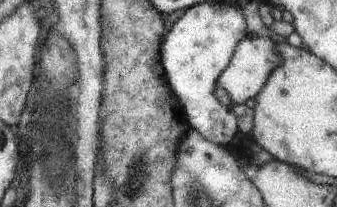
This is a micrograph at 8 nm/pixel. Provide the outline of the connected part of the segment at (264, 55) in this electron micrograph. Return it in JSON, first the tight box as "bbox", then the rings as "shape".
{"bbox":[216,33,282,105],"shape":[[[249,33],[249,36],[237,45],[229,66],[226,66],[216,82],[217,86],[227,90],[232,103],[243,105],[263,88],[268,74],[273,70],[273,67],[276,67],[282,61],[282,58],[274,51],[274,44],[275,42],[268,37],[258,37]]]}

